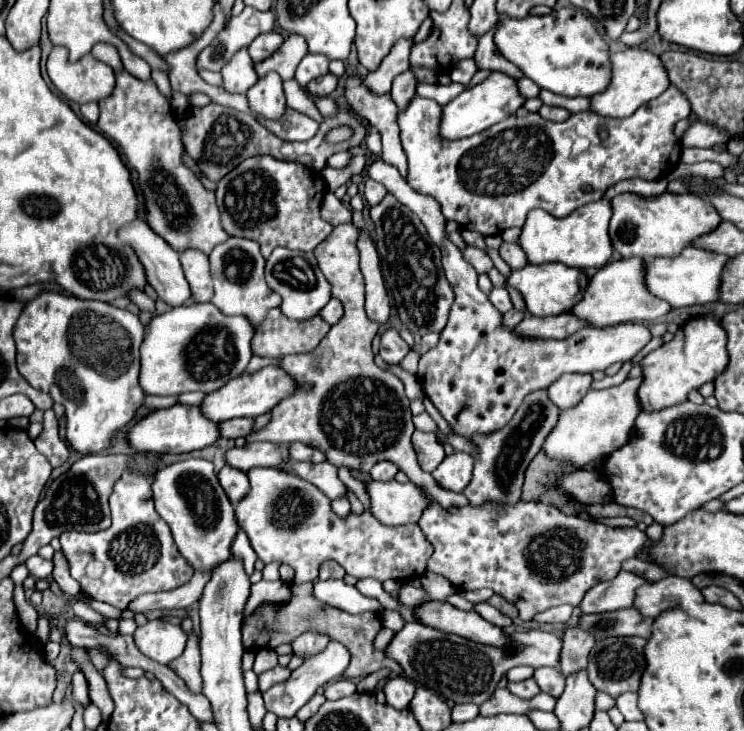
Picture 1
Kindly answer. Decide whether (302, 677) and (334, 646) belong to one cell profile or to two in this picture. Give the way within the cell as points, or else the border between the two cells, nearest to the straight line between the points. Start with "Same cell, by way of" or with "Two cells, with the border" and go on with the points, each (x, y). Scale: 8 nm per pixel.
Same cell, by way of (320, 665)

